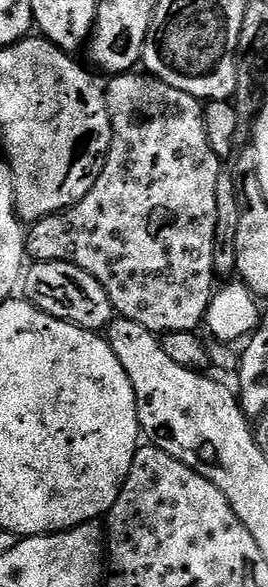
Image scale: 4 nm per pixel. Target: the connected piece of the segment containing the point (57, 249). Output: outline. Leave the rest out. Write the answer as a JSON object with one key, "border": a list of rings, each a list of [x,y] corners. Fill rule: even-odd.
{"border":[[[132,70],[126,74],[112,75],[110,79],[108,79],[111,81],[109,81],[108,84],[105,84],[105,95],[107,98],[107,113],[111,119],[111,149],[107,151],[105,163],[98,169],[95,179],[91,181],[89,194],[85,194],[85,198],[81,198],[81,202],[77,202],[72,208],[66,208],[63,212],[54,212],[51,216],[46,216],[44,220],[36,220],[26,229],[25,239],[27,242],[27,256],[35,262],[41,260],[44,260],[45,262],[64,260],[70,264],[76,264],[76,266],[81,270],[85,270],[85,274],[93,274],[93,278],[97,278],[97,282],[101,282],[101,286],[105,286],[105,294],[109,294],[109,302],[113,302],[116,313],[118,313],[118,315],[124,320],[137,322],[156,334],[162,334],[164,332],[195,332],[196,329],[198,329],[198,324],[200,327],[200,325],[202,325],[207,319],[207,307],[211,305],[213,289],[217,284],[215,267],[213,266],[213,250],[215,249],[215,226],[217,216],[217,178],[221,175],[221,168],[219,168],[221,167],[221,161],[217,154],[214,153],[213,146],[210,145],[209,134],[206,133],[206,122],[204,120],[205,108],[199,99],[197,99],[196,96],[185,94],[181,90],[177,90],[165,82],[161,82],[156,76],[150,74],[142,74],[143,76],[138,76],[137,73],[138,71]]]}

